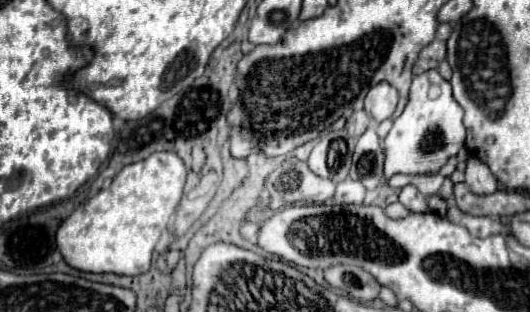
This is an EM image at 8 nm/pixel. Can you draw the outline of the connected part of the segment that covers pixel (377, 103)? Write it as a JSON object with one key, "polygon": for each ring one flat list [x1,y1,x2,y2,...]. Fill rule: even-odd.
{"polygon":[[377,84,369,90,369,94,365,96,365,110,377,120,383,122,385,118,391,118,391,114,395,112,399,94,391,84]]}

